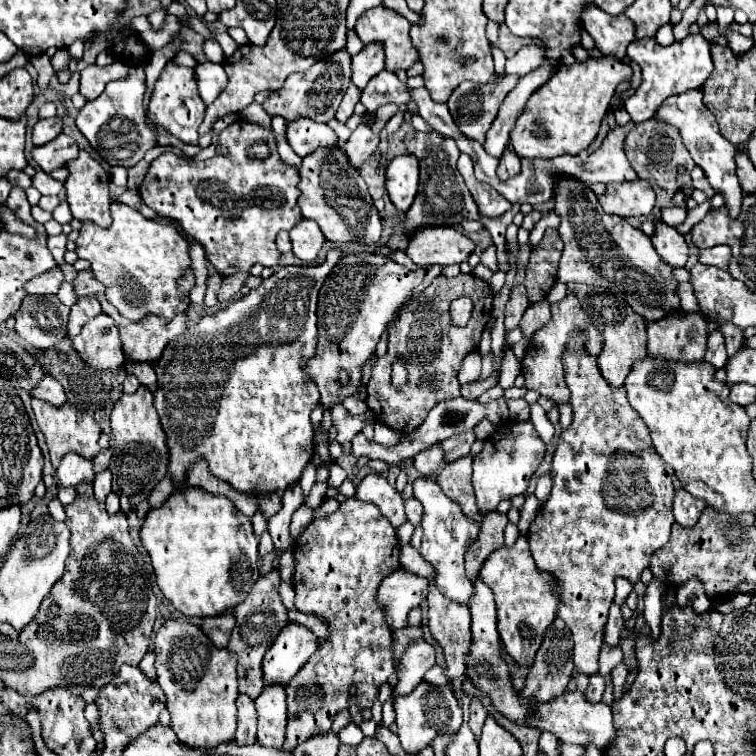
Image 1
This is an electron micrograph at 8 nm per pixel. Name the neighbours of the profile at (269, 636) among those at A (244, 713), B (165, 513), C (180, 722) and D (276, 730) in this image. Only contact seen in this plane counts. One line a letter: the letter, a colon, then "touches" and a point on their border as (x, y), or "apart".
A: touches (247, 695)
B: touches (247, 595)
C: touches (237, 667)
D: touches (259, 694)

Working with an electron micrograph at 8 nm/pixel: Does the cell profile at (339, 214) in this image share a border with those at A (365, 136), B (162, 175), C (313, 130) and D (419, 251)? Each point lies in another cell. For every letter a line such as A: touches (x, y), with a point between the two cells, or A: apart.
A: touches (347, 159)
B: touches (301, 193)
C: touches (324, 148)
D: apart

